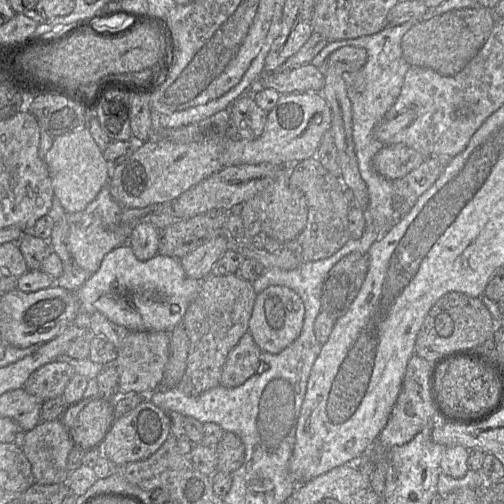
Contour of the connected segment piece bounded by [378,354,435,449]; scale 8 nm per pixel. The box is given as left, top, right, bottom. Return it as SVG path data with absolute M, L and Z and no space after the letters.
M414 354L408 361L401 391L392 409L387 424L378 436L378 442L385 448L401 446L411 441L433 421L435 412L431 404L428 389L428 374L431 362Z

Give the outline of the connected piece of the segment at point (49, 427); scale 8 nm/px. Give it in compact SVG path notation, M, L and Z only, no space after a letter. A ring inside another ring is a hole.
M57 420L40 422L27 432L22 432L22 451L28 459L36 484L67 483L70 472L67 458L72 450L65 427Z

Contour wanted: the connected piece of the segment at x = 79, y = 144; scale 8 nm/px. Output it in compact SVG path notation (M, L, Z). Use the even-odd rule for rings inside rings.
M88 126L54 138L46 154L52 189L67 214L83 211L108 184L110 166Z

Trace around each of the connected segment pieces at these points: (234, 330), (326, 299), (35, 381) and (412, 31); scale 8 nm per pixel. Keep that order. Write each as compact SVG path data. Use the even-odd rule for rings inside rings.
M209 274L201 280L201 290L181 322L189 338L189 351L185 372L177 389L186 395L197 396L220 385L229 352L248 331L256 295L253 284L236 274Z
M352 252L337 261L321 286L321 311L327 312L334 320L343 316L357 296L368 268L368 253Z
M52 361L35 370L26 380L23 389L43 401L63 395L67 383L75 375L71 365Z
M472 6L451 10L411 27L402 38L402 52L410 66L428 67L442 75L453 76L475 57L495 24L493 10L490 8Z

